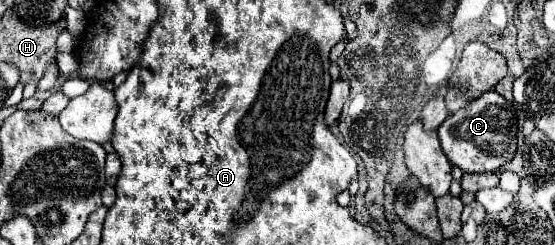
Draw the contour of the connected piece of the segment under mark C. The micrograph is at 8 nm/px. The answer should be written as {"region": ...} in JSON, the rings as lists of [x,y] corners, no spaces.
{"region":[[[487,91],[479,101],[471,101],[467,107],[449,115],[437,129],[441,149],[447,159],[461,167],[465,173],[497,171],[503,163],[511,161],[517,149],[517,115],[513,103],[501,97],[497,91]]]}

